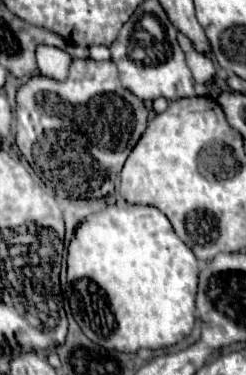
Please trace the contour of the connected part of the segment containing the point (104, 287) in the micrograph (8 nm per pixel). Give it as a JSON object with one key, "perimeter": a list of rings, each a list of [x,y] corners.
{"perimeter":[[[109,205],[107,209],[89,215],[75,231],[75,237],[69,243],[69,255],[67,255],[67,283],[69,283],[69,305],[73,311],[73,317],[81,331],[101,347],[123,351],[123,353],[137,353],[139,349],[163,349],[179,343],[183,337],[187,337],[195,325],[195,295],[197,295],[197,281],[199,281],[199,261],[193,255],[193,251],[175,235],[169,219],[165,213],[161,213],[157,207],[151,205],[131,205],[131,207],[117,207]]]}

